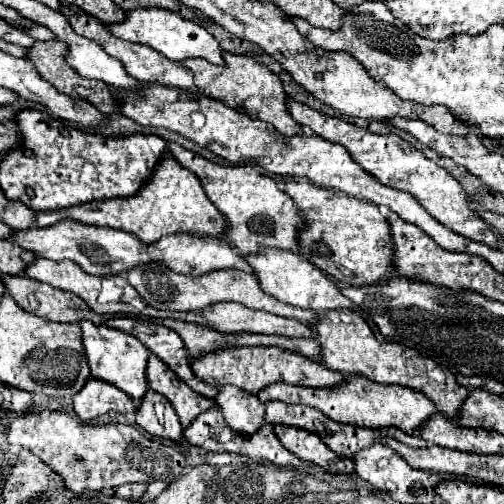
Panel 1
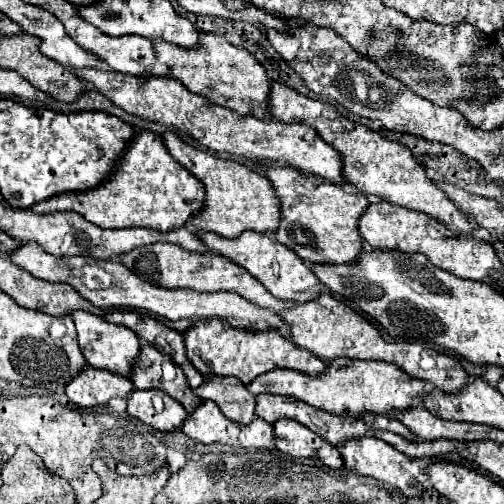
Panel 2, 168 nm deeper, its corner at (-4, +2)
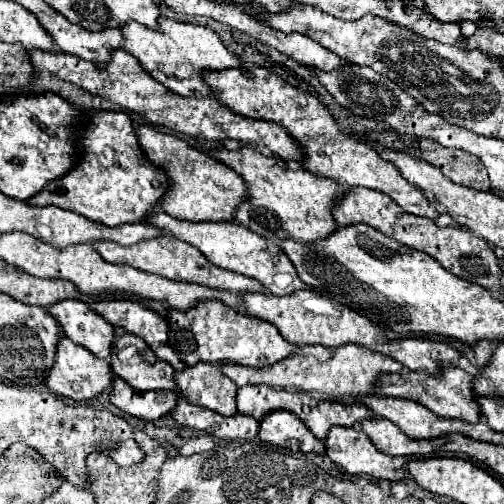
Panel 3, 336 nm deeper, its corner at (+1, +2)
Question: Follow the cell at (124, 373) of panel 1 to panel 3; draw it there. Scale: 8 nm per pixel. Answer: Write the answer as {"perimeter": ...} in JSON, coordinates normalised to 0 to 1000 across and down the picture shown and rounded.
{"perimeter":[[[119,595],[95,611],[131,671],[175,690],[194,710],[214,710],[226,679],[226,651],[163,595]]]}

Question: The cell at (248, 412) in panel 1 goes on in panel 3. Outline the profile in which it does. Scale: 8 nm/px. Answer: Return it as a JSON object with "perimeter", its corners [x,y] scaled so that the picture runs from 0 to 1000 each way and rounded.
{"perimeter":[[[389,722],[345,738],[357,782],[385,806],[405,806],[440,825],[464,825],[472,766],[440,742],[433,722]]]}

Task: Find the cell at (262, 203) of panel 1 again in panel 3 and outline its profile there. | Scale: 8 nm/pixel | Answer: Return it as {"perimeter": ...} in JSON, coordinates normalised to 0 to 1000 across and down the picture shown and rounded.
{"perimeter":[[[274,250],[270,270],[294,317],[333,345],[337,369],[317,397],[329,425],[377,440],[448,440],[464,433],[480,389],[488,389],[488,365],[464,337],[421,313],[413,302],[397,302],[373,290],[365,278],[313,262],[298,250]]]}

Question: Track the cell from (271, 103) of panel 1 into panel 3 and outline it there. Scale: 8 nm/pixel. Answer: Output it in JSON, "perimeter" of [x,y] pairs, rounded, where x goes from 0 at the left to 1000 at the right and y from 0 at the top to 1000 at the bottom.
{"perimeter":[[[313,36],[313,56],[290,56],[274,44],[242,48],[238,56],[242,71],[250,71],[246,99],[258,103],[278,119],[278,127],[329,175],[345,179],[357,190],[377,194],[413,194],[421,190],[417,171],[401,159],[405,139],[448,139],[448,135],[472,135],[476,119],[460,103],[444,95],[433,67],[405,52],[385,52],[369,44],[353,44],[341,36]]]}

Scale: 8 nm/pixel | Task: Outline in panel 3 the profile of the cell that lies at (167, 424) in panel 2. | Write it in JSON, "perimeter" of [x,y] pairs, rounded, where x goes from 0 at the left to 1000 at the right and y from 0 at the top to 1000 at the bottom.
{"perimeter":[[[226,746],[218,798],[258,825],[270,825],[282,833],[313,833],[325,821],[345,813],[353,798],[353,778],[329,778],[329,774],[274,778],[258,770],[242,750]]]}

